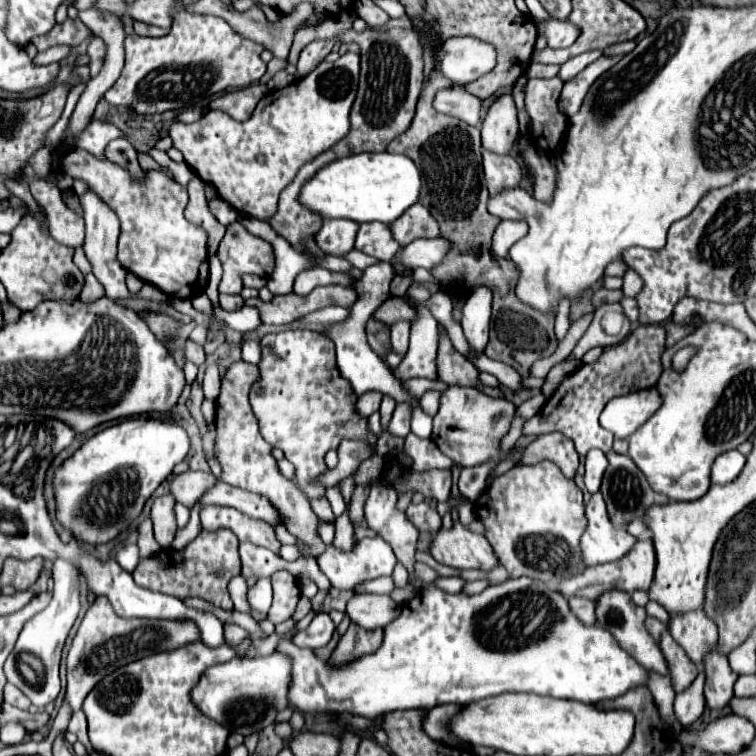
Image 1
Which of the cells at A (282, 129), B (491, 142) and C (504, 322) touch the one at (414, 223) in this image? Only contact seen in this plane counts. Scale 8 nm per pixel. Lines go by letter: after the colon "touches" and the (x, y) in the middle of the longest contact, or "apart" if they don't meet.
A: apart
B: apart
C: touches (432, 215)

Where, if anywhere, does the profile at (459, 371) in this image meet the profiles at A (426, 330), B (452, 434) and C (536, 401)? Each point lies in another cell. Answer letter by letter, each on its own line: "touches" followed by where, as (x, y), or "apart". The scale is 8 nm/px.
A: touches (436, 356)
B: touches (477, 389)
C: apart

